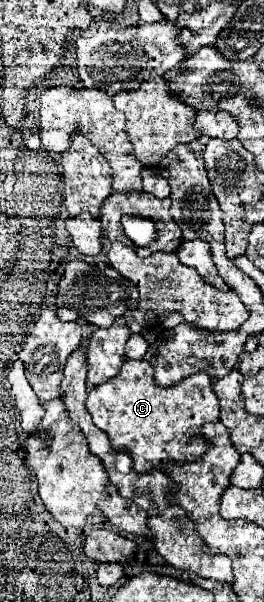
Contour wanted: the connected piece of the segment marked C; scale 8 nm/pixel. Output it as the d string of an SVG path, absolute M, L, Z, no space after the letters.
M124 360L124 364L120 366L120 372L114 378L110 378L108 382L102 382L100 386L94 386L88 392L86 408L88 408L94 424L110 436L110 442L114 448L130 450L130 454L134 458L134 468L138 474L148 472L152 466L162 468L162 464L166 464L170 460L172 462L192 462L194 458L204 454L204 448L206 448L206 440L198 434L198 426L220 420L218 418L218 414L220 414L218 398L216 398L210 378L206 374L188 376L184 382L176 384L174 388L162 390L160 386L156 386L152 382L152 366L148 366L148 362L144 362L144 360Z

